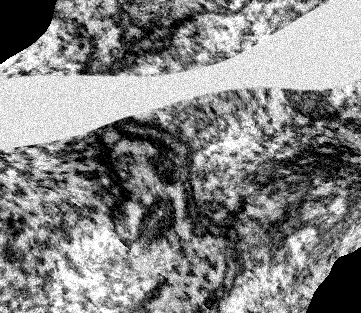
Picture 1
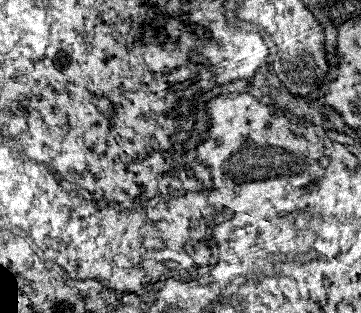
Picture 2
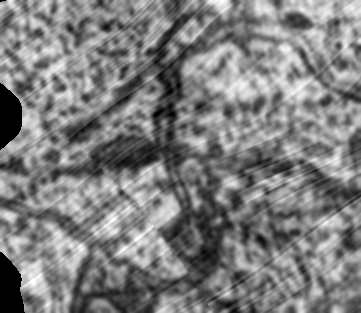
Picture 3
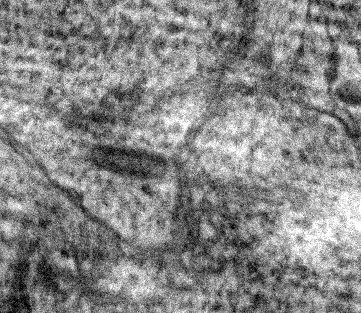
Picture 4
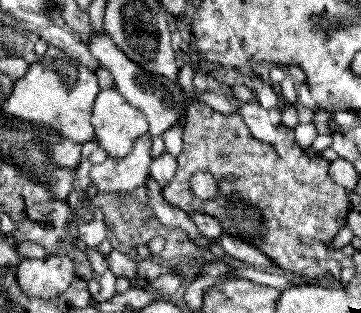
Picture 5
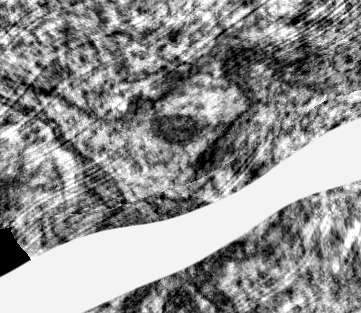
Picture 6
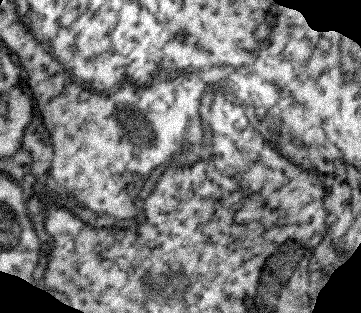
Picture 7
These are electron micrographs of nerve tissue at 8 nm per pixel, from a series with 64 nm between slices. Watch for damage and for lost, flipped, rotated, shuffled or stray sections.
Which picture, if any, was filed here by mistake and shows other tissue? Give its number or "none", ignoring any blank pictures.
5

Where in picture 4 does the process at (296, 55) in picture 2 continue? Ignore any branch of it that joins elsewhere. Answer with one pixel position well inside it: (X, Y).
(55, 290)

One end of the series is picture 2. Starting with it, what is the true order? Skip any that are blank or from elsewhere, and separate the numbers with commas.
2, 4, 3, 1, 7, 6

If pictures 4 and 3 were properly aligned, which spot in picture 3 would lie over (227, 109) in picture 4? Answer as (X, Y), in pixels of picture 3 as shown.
(181, 80)

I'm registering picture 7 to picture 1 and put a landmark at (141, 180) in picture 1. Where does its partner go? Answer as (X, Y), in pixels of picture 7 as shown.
(154, 94)

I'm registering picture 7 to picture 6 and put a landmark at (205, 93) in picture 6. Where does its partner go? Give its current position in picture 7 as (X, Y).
(174, 109)

